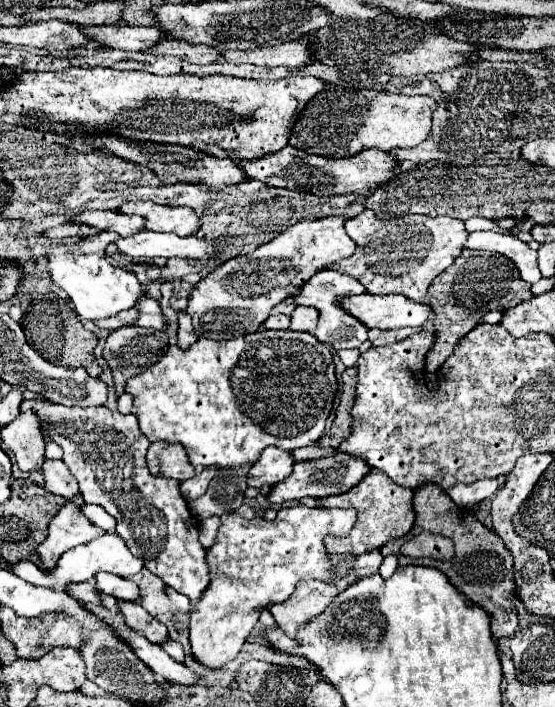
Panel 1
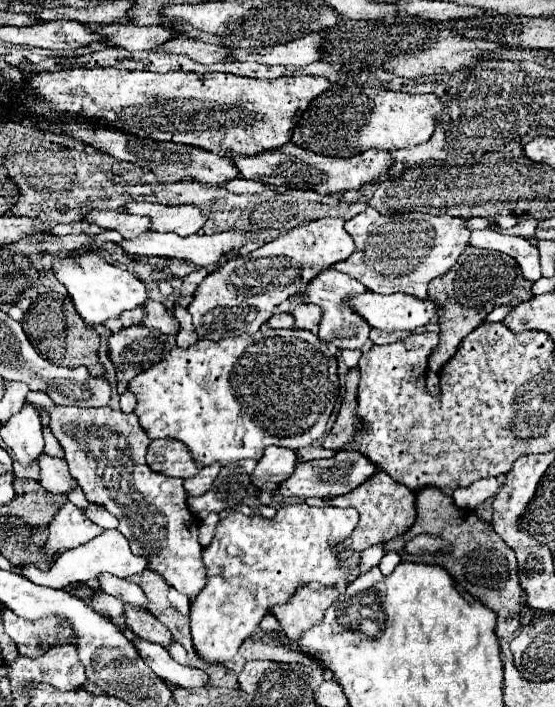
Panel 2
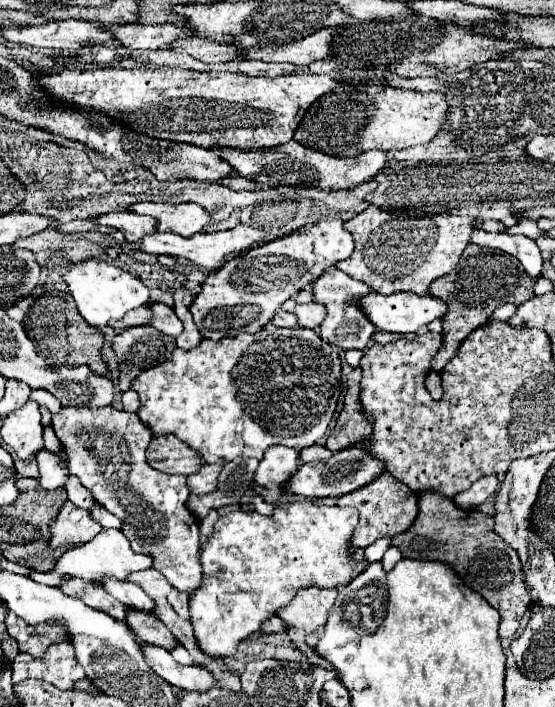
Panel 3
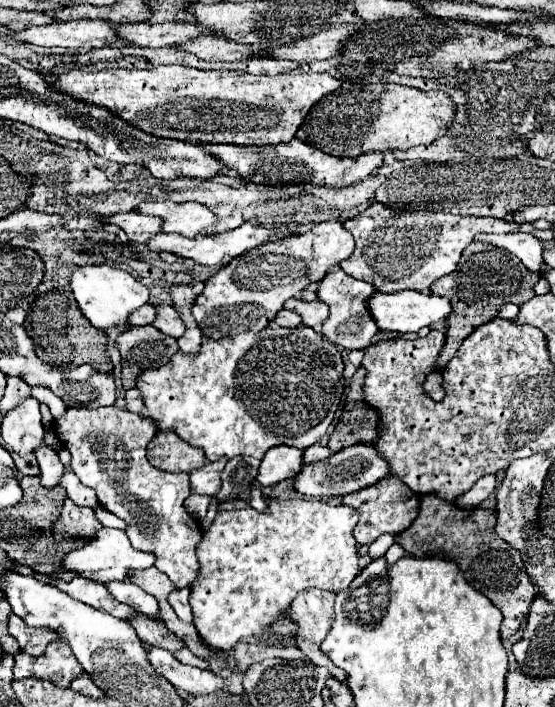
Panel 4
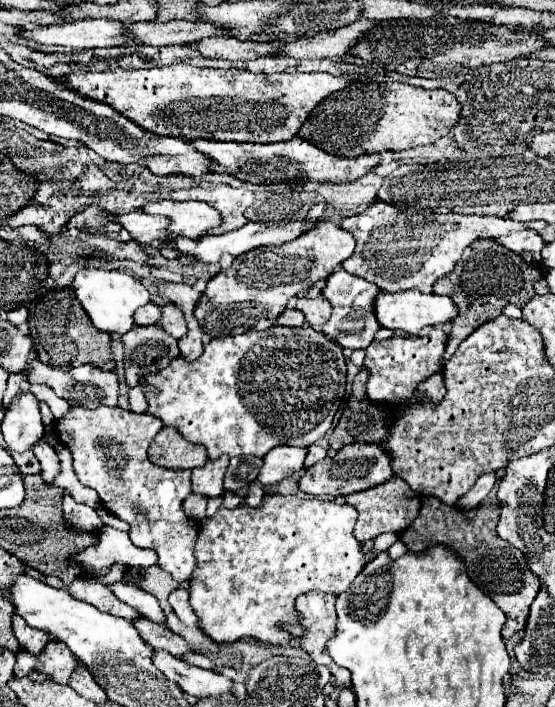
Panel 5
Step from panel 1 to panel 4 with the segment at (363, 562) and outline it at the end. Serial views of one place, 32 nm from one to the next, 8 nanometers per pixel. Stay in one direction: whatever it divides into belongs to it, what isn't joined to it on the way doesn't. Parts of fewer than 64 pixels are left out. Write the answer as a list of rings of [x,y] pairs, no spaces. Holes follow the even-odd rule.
[[[390,534],[380,536],[380,538],[378,538],[374,544],[370,544],[370,546],[368,546],[368,556],[370,556],[372,560],[382,558],[382,556],[386,554],[386,550],[388,550],[392,544],[394,544],[394,538],[392,538]]]

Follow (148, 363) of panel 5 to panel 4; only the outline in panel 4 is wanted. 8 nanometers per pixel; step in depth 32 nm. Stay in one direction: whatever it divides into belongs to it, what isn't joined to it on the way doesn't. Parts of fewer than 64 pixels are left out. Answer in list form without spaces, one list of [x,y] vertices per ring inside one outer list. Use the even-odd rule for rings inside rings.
[[[134,326],[116,338],[122,356],[122,388],[134,388],[136,376],[150,368],[166,364],[178,350],[172,336],[162,334],[154,326]]]

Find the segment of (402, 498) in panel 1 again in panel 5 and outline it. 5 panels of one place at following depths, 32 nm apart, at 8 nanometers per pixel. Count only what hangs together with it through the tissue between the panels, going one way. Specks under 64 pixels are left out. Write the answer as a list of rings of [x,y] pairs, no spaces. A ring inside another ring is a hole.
[[[392,476],[384,484],[378,484],[374,488],[348,494],[344,498],[344,502],[354,506],[360,512],[360,518],[358,518],[356,530],[354,530],[356,540],[358,542],[368,542],[368,540],[374,540],[376,536],[380,536],[384,532],[396,532],[396,534],[404,532],[412,524],[412,520],[418,516],[422,498],[402,478]]]

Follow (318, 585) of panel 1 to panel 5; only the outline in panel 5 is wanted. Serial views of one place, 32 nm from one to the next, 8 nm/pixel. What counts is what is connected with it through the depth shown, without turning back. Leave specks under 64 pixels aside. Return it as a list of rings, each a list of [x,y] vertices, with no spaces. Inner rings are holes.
[[[306,592],[296,598],[294,608],[296,608],[296,614],[300,616],[302,628],[304,628],[304,634],[300,638],[300,648],[316,664],[326,666],[332,672],[332,676],[336,678],[340,688],[344,688],[344,686],[350,688],[350,672],[346,672],[346,668],[336,666],[324,648],[324,644],[332,636],[334,624],[336,624],[334,600],[336,600],[336,596],[326,594],[326,592]]]

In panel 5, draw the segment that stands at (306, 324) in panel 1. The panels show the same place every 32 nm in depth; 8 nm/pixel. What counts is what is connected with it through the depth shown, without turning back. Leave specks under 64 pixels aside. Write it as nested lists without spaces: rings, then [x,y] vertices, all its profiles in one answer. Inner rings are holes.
[[[300,298],[296,302],[296,310],[300,310],[306,318],[306,324],[312,326],[314,330],[320,330],[326,320],[330,318],[330,304],[326,304],[326,300],[322,298],[314,298],[314,300],[308,300],[308,298]]]

